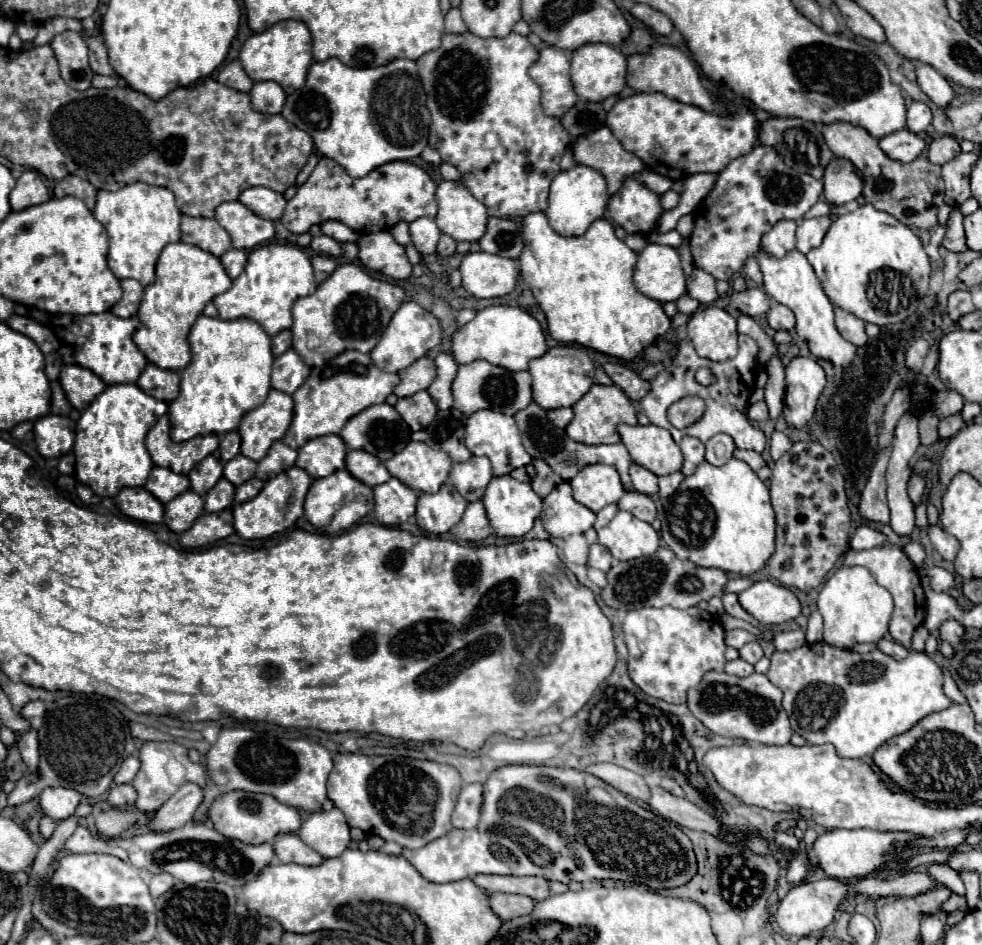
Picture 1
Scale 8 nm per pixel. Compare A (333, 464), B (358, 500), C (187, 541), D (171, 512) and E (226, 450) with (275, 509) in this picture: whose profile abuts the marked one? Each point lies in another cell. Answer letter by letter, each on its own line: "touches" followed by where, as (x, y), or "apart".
A: touches (304, 471)
B: touches (305, 498)
C: touches (232, 520)
D: apart
E: apart

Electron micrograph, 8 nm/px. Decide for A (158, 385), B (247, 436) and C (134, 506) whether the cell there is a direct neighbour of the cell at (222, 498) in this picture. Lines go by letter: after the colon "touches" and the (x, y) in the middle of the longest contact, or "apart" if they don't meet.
A: apart
B: apart
C: apart

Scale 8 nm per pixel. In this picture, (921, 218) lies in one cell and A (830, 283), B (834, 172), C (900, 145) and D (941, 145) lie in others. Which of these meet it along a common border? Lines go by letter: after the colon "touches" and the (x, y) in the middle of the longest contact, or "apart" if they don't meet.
A: touches (891, 215)
B: touches (855, 169)
C: touches (897, 159)
D: touches (931, 160)

